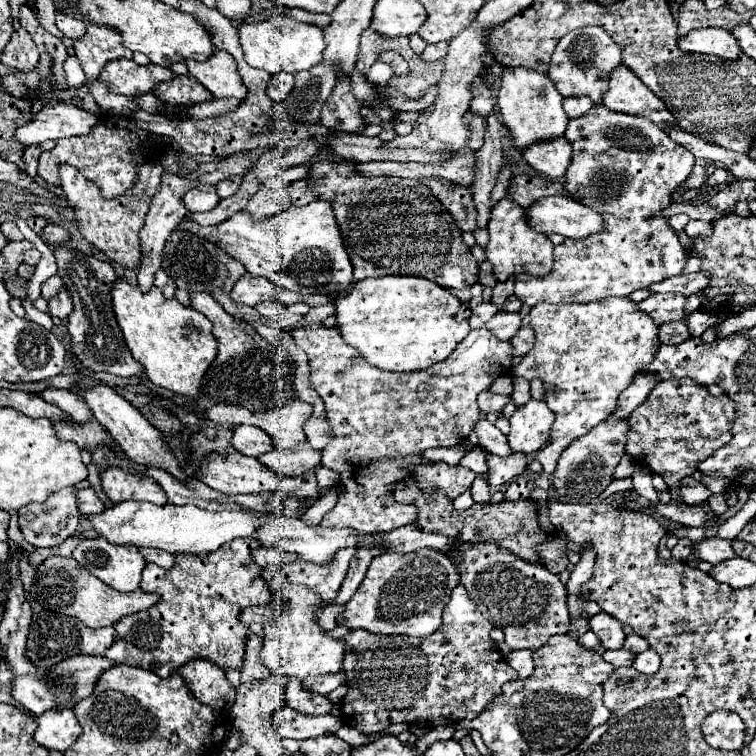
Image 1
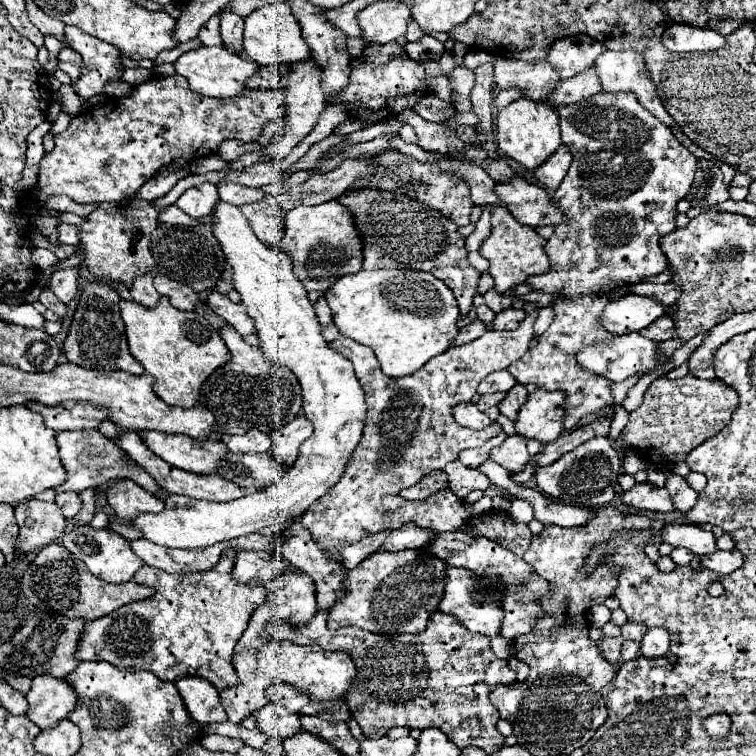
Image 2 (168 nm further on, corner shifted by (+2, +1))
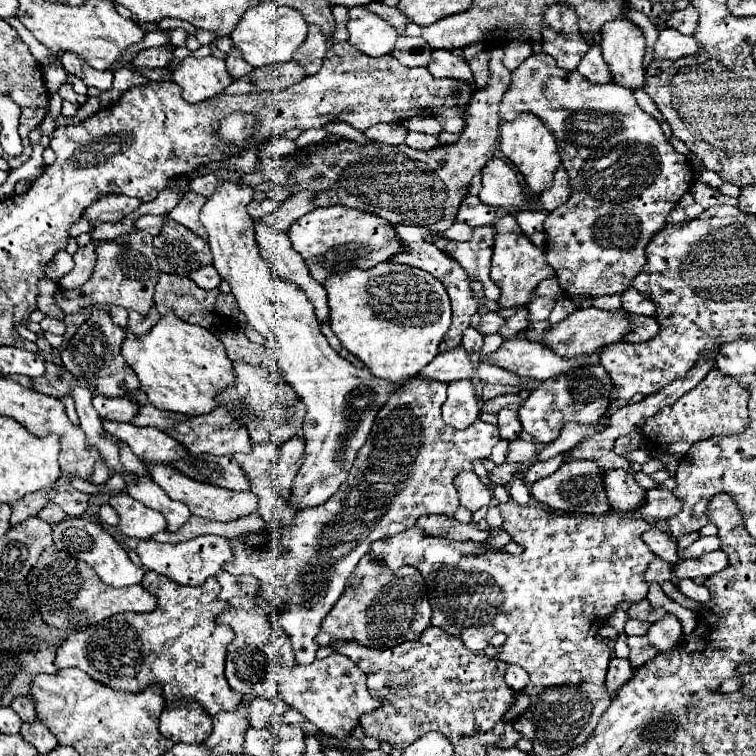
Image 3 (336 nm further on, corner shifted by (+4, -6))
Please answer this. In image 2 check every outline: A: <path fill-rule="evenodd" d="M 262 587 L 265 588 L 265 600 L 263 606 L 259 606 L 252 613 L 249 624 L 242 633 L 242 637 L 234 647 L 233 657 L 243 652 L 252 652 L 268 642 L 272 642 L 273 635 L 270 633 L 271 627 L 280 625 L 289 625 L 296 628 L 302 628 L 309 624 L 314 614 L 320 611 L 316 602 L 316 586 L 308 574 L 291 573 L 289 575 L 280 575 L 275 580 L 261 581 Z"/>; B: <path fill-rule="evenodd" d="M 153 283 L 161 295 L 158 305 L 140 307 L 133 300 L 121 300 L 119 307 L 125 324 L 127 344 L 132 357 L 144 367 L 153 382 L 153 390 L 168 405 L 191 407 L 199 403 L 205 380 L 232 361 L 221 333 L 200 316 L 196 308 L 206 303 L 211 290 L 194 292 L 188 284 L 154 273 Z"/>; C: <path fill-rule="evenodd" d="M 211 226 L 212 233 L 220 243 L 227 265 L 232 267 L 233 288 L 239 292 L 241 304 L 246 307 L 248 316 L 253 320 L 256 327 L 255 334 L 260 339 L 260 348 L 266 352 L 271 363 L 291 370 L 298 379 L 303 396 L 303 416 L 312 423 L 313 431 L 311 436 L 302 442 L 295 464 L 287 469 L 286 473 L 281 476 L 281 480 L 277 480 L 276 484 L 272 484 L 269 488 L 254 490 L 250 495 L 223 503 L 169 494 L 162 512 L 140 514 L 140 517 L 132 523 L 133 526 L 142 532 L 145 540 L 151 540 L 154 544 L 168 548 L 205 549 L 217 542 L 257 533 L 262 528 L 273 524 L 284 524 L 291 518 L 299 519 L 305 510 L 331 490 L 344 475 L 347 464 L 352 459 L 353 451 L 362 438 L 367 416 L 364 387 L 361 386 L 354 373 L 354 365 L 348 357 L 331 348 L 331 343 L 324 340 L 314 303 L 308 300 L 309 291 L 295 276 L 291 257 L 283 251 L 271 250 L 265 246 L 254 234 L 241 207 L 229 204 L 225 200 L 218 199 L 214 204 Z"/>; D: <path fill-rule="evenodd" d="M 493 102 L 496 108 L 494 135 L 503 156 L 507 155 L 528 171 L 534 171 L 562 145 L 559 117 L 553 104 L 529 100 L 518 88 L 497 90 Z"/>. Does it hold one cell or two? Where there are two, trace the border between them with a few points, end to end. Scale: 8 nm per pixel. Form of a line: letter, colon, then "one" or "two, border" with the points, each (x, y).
A: one
B: two, border (161, 295), (165, 295), (180, 310), (194, 311)
C: one
D: two, border (524, 98), (515, 99), (496, 111)

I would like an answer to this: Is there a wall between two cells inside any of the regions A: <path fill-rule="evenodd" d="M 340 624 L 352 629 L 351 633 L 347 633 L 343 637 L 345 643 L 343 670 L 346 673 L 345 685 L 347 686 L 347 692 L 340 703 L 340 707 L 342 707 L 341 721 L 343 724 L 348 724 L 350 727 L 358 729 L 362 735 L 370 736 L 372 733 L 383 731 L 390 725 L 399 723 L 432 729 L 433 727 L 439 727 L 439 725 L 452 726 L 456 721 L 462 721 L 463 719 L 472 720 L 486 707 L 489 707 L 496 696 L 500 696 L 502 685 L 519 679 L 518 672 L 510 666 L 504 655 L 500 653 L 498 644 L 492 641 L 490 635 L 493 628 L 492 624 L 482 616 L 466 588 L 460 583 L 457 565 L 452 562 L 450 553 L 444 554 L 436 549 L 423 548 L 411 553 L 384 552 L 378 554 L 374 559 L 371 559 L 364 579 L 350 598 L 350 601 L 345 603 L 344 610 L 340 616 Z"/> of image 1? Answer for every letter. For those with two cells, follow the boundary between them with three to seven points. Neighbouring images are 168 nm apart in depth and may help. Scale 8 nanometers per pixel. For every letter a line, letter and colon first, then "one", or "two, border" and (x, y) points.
A: two, border (460, 584), (451, 591), (440, 624), (425, 637), (376, 633), (362, 628), (352, 630)

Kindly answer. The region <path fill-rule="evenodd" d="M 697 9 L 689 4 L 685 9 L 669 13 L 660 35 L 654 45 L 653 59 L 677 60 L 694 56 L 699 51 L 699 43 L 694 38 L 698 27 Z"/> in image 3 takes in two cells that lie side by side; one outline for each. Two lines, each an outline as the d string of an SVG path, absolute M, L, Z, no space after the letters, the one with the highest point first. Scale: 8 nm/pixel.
M689 4L685 9L682 9L682 11L670 12L664 26L680 31L683 35L694 35L698 27L699 19L696 10L694 6Z
M662 26L660 29L658 41L653 47L653 59L677 60L694 56L699 51L700 46L694 35L683 35L668 26Z

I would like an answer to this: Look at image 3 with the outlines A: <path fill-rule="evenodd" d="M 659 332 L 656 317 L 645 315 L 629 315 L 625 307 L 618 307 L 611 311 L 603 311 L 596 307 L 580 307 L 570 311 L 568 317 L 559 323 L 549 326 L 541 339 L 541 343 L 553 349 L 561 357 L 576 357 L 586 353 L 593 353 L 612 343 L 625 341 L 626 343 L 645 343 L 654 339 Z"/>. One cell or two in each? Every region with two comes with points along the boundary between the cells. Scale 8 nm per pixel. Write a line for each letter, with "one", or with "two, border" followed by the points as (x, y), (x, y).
A: two, border (630, 315), (632, 326), (623, 337), (624, 340)

